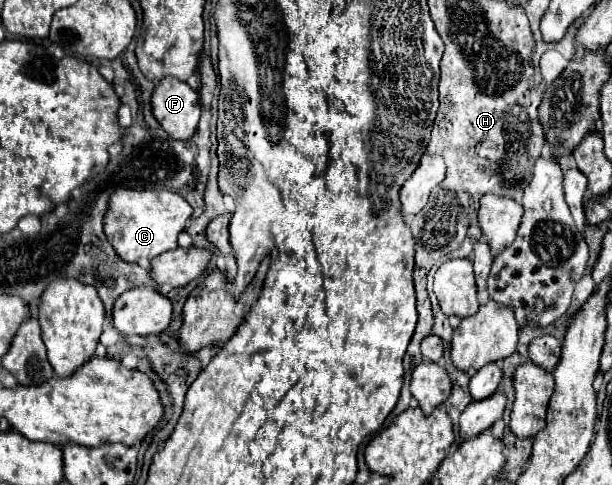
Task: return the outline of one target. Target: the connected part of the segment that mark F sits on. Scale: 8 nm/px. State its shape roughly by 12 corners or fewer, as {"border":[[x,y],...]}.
{"border":[[163,77],[151,97],[153,115],[179,141],[197,131],[199,93]]}

